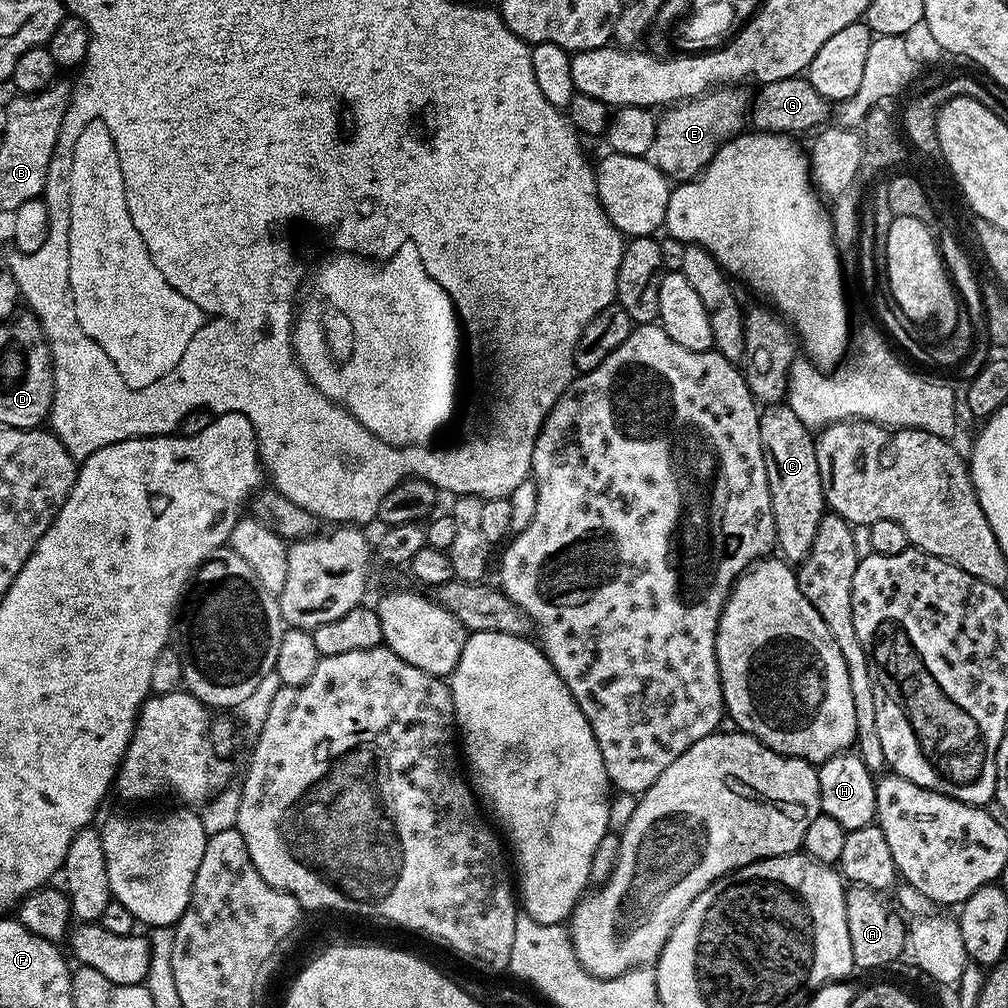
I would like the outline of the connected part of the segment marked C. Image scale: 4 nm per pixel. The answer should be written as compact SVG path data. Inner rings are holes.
M781 402L769 404L761 411L760 437L770 486L770 506L774 510L776 548L785 561L799 562L810 554L814 534L818 534L818 522L822 522L826 514L814 432L786 402Z

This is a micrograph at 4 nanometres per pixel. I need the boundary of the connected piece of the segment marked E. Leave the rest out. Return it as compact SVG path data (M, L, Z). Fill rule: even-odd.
M725 86L713 88L694 100L686 100L682 104L669 107L656 122L656 141L652 147L651 155L654 163L658 165L665 176L676 182L687 182L700 175L712 160L713 154L718 151L725 140L731 140L733 136L743 133L746 121L750 116L750 96L744 93L740 86Z

